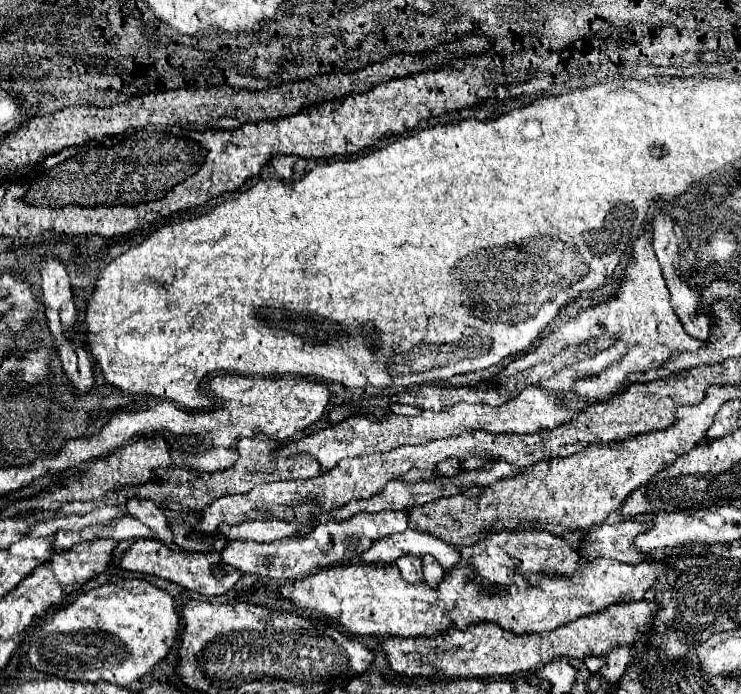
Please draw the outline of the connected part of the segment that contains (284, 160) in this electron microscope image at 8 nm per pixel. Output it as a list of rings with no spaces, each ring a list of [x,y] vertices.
[[[275,156],[271,160],[271,164],[283,180],[287,180],[287,182],[291,180],[291,174],[293,174],[293,158],[291,156]]]

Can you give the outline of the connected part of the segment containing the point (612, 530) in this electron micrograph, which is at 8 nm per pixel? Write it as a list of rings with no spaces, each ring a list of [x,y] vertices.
[[[605,522],[603,526],[593,526],[583,544],[581,544],[581,556],[583,558],[599,558],[599,556],[605,556],[605,558],[615,558],[619,562],[641,562],[641,558],[647,558],[649,554],[645,552],[639,552],[635,546],[633,546],[633,538],[641,532],[641,530],[647,530],[645,522],[639,524],[639,522]]]

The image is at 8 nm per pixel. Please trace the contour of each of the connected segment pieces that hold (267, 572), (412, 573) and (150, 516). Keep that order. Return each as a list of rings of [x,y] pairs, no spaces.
[[[383,510],[377,514],[355,514],[349,520],[343,522],[327,522],[317,526],[307,538],[283,538],[269,544],[259,544],[253,540],[233,540],[225,546],[223,562],[229,566],[235,566],[237,570],[245,574],[261,574],[273,580],[297,580],[307,578],[313,572],[329,566],[347,564],[349,560],[355,560],[355,554],[363,554],[375,538],[387,538],[395,532],[403,532],[409,528],[409,510]]]
[[[403,556],[399,558],[399,562],[395,562],[397,568],[403,574],[403,580],[415,584],[423,580],[423,572],[421,572],[421,560],[419,558],[411,558],[411,556]]]
[[[129,498],[125,502],[125,506],[127,506],[127,512],[133,518],[141,520],[145,526],[149,526],[151,530],[155,530],[157,536],[159,536],[159,540],[165,546],[175,548],[175,544],[171,542],[171,532],[167,528],[167,518],[165,518],[165,514],[163,514],[163,510],[159,506],[155,506],[151,500],[137,500],[137,498]]]

